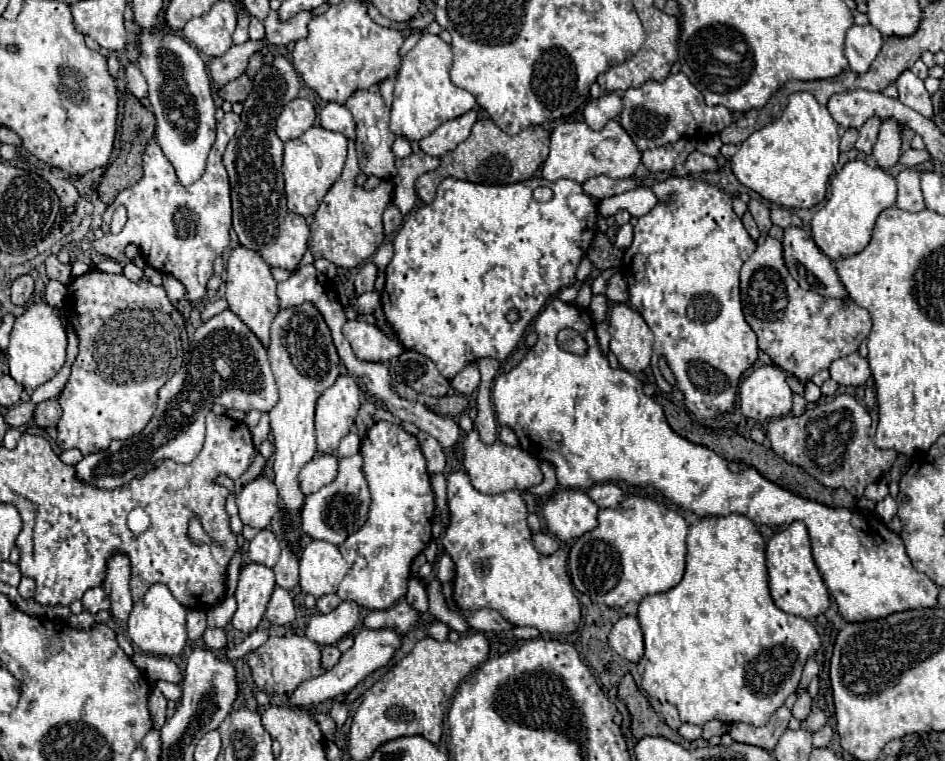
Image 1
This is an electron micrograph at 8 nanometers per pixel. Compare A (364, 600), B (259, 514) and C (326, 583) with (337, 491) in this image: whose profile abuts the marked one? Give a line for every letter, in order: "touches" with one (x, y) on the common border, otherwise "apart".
A: touches (370, 500)
B: apart
C: touches (325, 541)

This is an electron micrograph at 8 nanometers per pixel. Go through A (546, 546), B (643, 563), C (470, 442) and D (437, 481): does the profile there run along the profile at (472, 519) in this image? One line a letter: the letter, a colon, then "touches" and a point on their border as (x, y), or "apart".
A: touches (538, 551)
B: touches (571, 582)
C: touches (481, 491)
D: touches (446, 502)

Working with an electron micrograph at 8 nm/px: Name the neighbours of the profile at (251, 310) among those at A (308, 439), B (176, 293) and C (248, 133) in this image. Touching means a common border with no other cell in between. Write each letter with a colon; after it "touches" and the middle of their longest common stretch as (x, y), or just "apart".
A: touches (270, 328)
B: apart
C: touches (256, 251)

